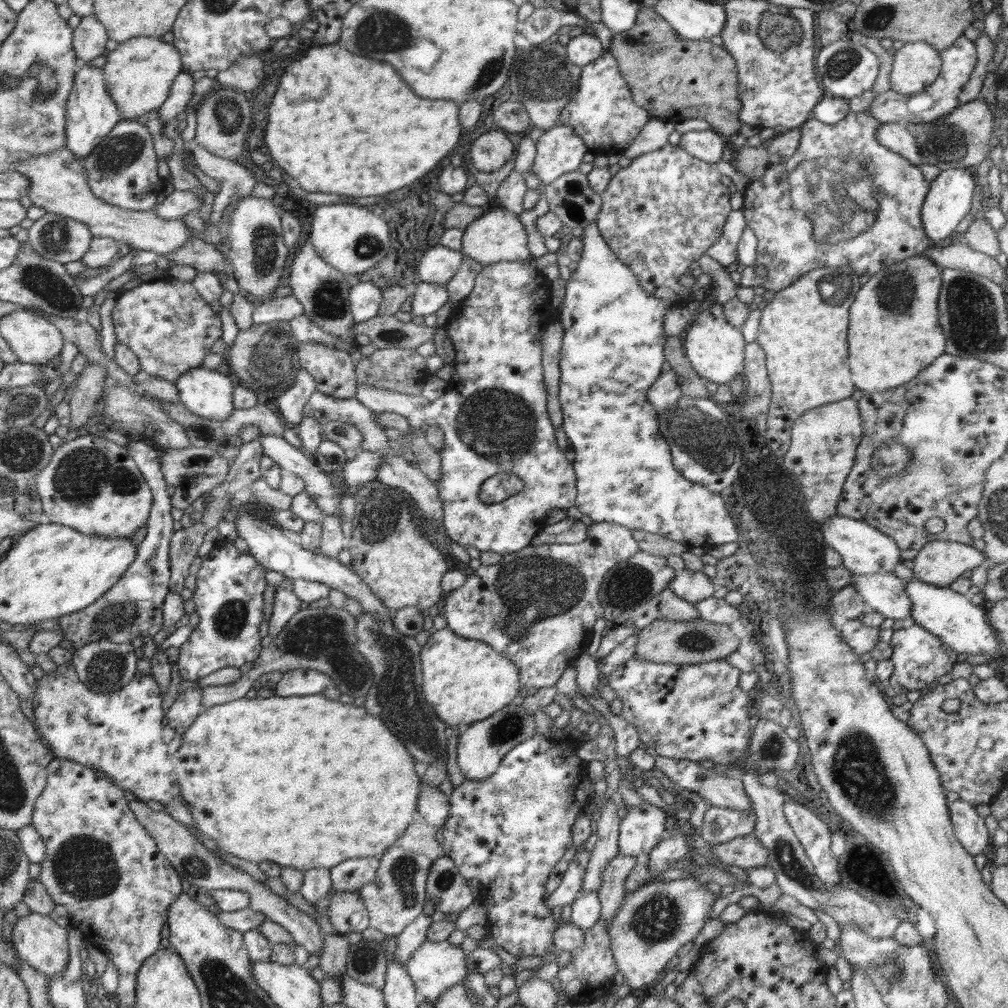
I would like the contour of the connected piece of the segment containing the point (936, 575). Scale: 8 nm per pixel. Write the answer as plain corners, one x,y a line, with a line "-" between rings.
934,540
916,554
913,578
932,586
948,587
966,570
974,570
985,561
986,553
972,545

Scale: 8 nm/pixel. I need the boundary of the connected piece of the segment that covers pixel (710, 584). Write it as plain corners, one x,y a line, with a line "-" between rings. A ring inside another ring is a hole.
684,568
677,572
669,582
670,589
676,596
691,603
714,596
717,585
703,571
692,571

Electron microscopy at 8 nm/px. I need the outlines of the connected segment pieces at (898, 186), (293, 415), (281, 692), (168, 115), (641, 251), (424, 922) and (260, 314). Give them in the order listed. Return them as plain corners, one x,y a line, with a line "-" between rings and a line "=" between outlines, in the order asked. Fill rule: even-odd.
850,111
846,114
844,120
836,122
836,124
826,124
812,116
800,127
800,134
802,136
796,153
786,163
776,165
772,163
760,179
750,180
743,191
744,207
742,208
742,212
748,228
753,230
756,235
757,254
754,264
751,266
746,265
746,268
743,270
739,287
764,287
764,289
778,292
791,286
796,279
801,278
804,274
826,267
838,268
840,266
850,266
858,275
872,277
880,272
882,268
900,262
908,257
922,255
924,250
928,249
928,246
930,246
930,237
924,231
922,208
926,194
929,191
929,183
926,182
926,178
924,178
919,166
911,164
906,158
900,156
900,154
892,152
892,150
880,144
876,134
880,126
882,126
882,121
874,119
870,113
866,112
853,113
-
760,264
764,265
768,271
768,275
765,278
758,278
755,274
755,268
=
300,368
296,381
276,401
275,410
287,427
295,429
305,418
304,407
316,391
314,377
306,369
=
311,669
284,672
282,679
277,683
276,695
278,697
321,695
329,700
340,700
344,704
355,702
352,696
338,691
332,678
322,671
=
183,70
176,76
172,87
170,87
168,98
166,98
162,106
158,109
158,116
163,126
166,126
171,118
184,112
186,104
193,98
194,84
194,76
188,71
=
666,144
659,150
632,159
629,166
614,174
606,191
600,193
602,207
595,223
597,229
616,257
638,276
641,288
648,295
670,302
674,302
676,296
686,296
688,290
678,284
678,279
690,273
691,262
698,261
716,244
728,216
733,212
732,192
721,182
728,170
734,170
728,163
709,164
691,156
680,146
=
422,912
412,923
406,925
404,930
396,937
394,959
400,959
400,963
406,967
414,950
427,940
426,932
428,932
432,923
432,917
=
288,294
284,298
274,297
274,299
256,304
252,314
252,322
256,324
268,324
274,321
290,322
303,312
302,304
296,299
296,296

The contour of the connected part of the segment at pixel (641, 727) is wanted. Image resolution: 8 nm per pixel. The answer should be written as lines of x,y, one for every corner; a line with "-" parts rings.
633,656
626,664
616,666
608,677
608,686
616,692
624,708
621,716
637,728
639,739
654,755
677,760
708,760
729,767
749,750
754,726
752,711
755,693
740,688
742,672
726,660
700,664
660,664

